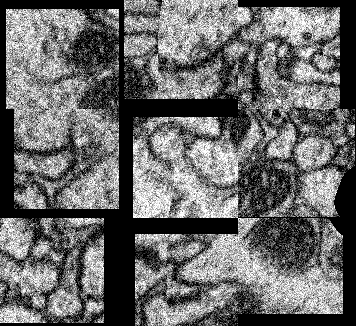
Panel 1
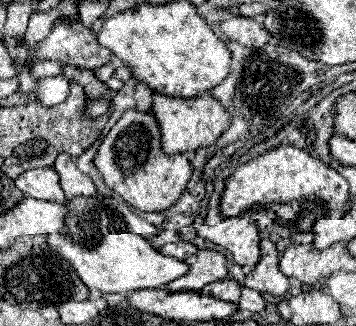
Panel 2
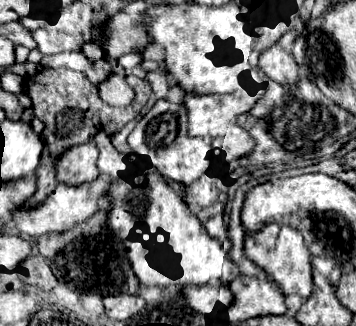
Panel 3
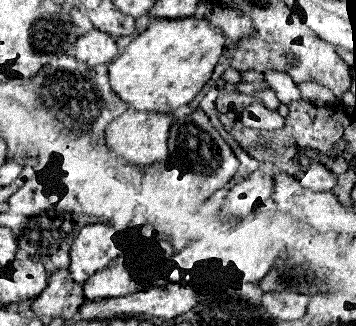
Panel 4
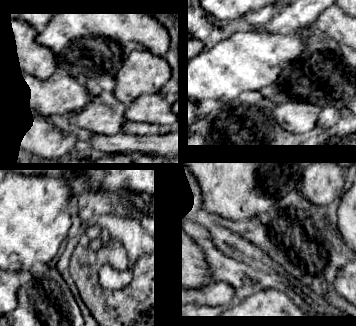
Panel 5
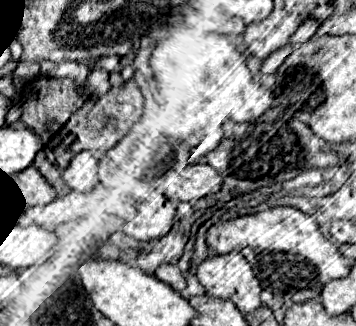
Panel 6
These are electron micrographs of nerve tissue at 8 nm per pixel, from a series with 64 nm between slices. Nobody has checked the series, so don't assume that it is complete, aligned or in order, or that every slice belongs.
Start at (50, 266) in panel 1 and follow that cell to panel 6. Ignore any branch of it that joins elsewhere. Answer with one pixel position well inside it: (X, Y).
(307, 322)

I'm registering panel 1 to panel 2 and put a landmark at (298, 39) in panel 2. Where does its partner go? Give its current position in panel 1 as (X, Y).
(84, 61)

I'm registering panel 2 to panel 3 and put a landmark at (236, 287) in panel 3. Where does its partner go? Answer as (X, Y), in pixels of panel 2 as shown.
(196, 260)

